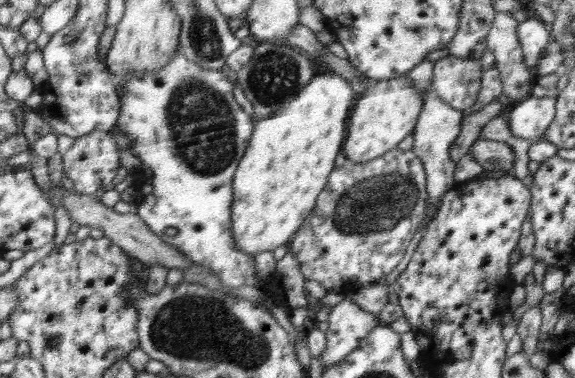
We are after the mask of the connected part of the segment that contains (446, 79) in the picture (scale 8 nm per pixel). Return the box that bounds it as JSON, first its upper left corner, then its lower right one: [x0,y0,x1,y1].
[430,55,481,109]

